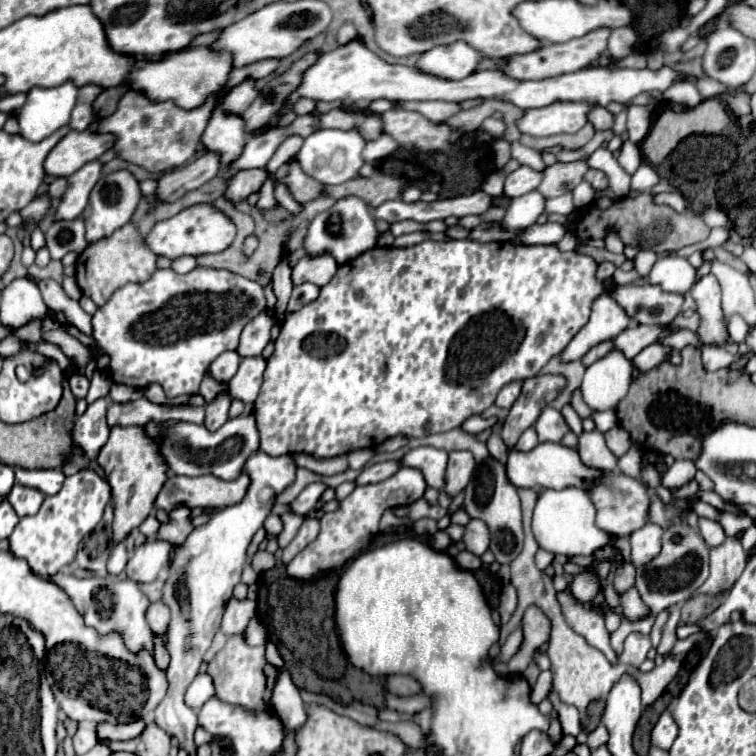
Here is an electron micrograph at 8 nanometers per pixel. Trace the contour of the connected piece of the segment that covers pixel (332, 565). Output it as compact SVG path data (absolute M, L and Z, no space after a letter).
M400 468L392 478L368 486L356 486L350 496L346 496L340 502L340 508L330 514L322 514L320 518L320 534L318 538L308 544L300 554L294 556L294 560L286 566L288 576L298 580L310 580L314 576L320 576L328 570L340 570L348 558L352 558L362 546L370 542L370 538L378 532L380 516L386 508L394 506L408 506L408 502L414 502L422 498L426 490L426 482L420 470L412 468Z

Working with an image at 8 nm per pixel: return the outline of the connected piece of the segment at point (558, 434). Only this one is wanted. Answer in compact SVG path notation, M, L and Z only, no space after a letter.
M546 406L536 422L536 432L540 442L560 442L566 432L570 432L560 410Z

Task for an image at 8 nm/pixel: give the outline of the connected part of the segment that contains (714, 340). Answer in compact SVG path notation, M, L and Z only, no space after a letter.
M714 274L702 276L690 290L700 312L700 340L720 346L728 340L728 330L720 310L720 284Z

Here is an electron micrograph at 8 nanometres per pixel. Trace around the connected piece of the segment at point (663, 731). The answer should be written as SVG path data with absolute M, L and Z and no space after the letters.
M668 708L668 710L662 712L662 716L660 716L658 724L654 726L650 738L652 738L654 746L658 746L662 750L670 750L672 742L676 740L676 734L678 734L678 726L676 726L676 722L672 718L672 710Z

